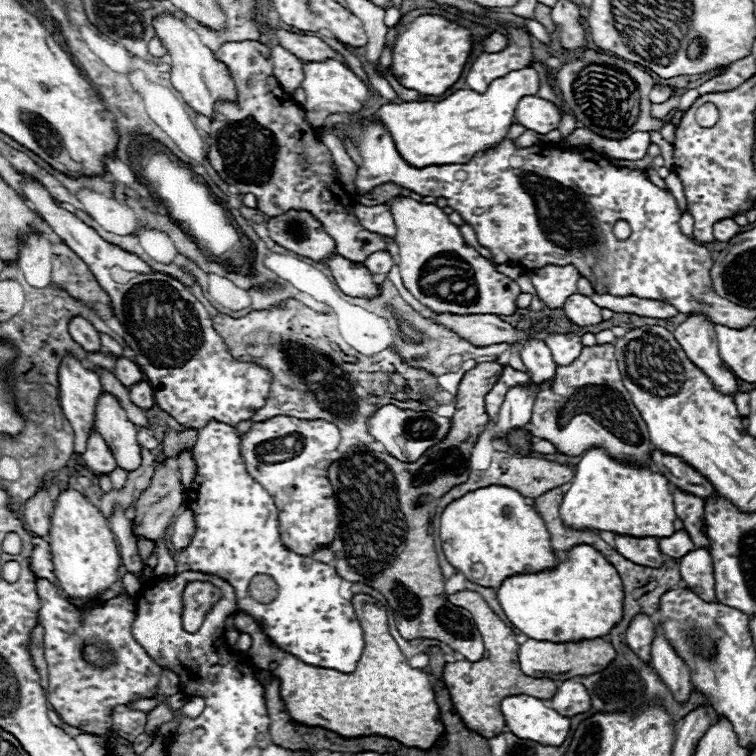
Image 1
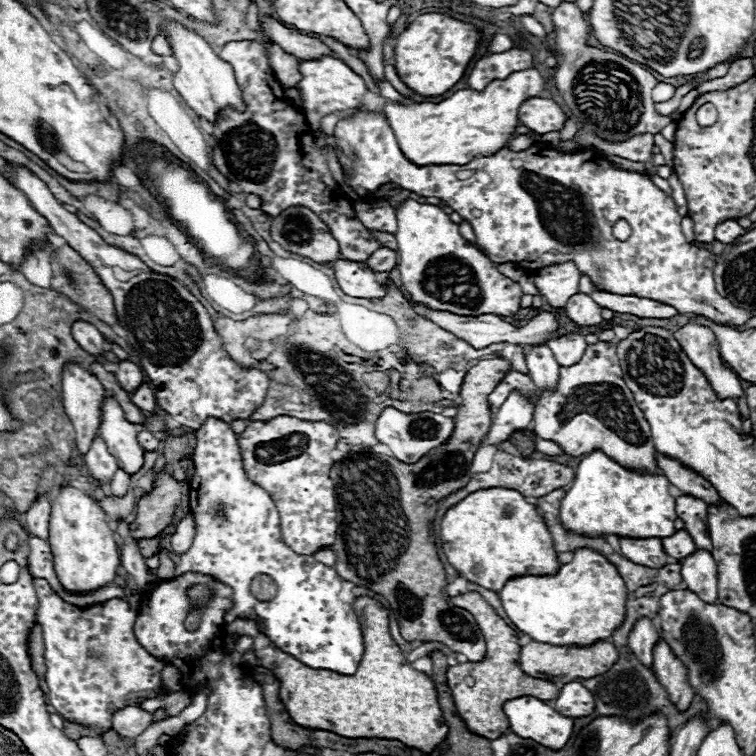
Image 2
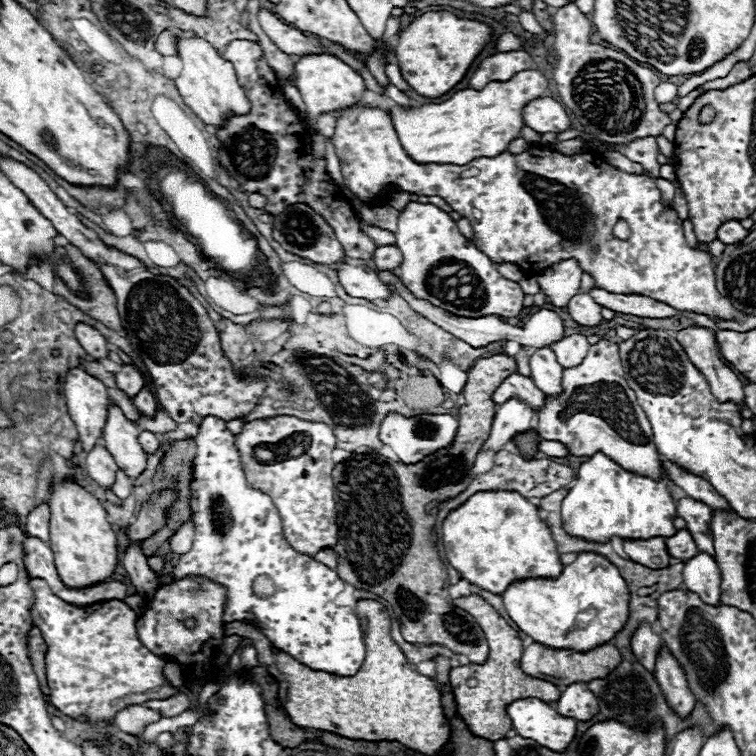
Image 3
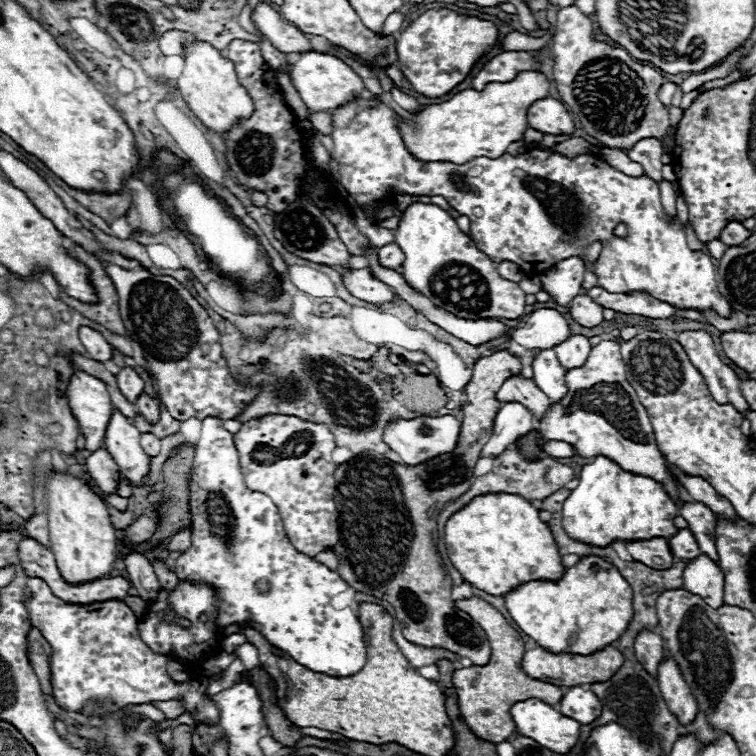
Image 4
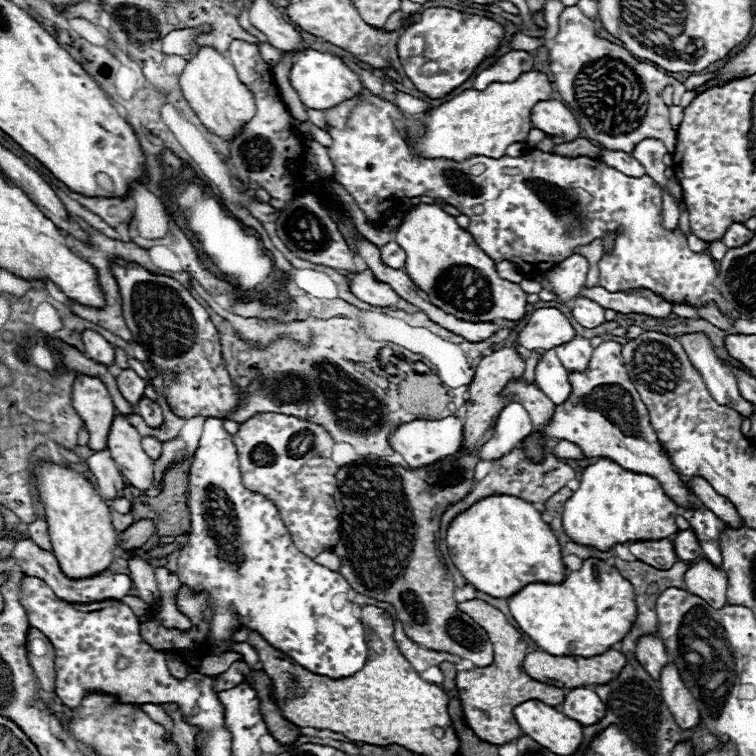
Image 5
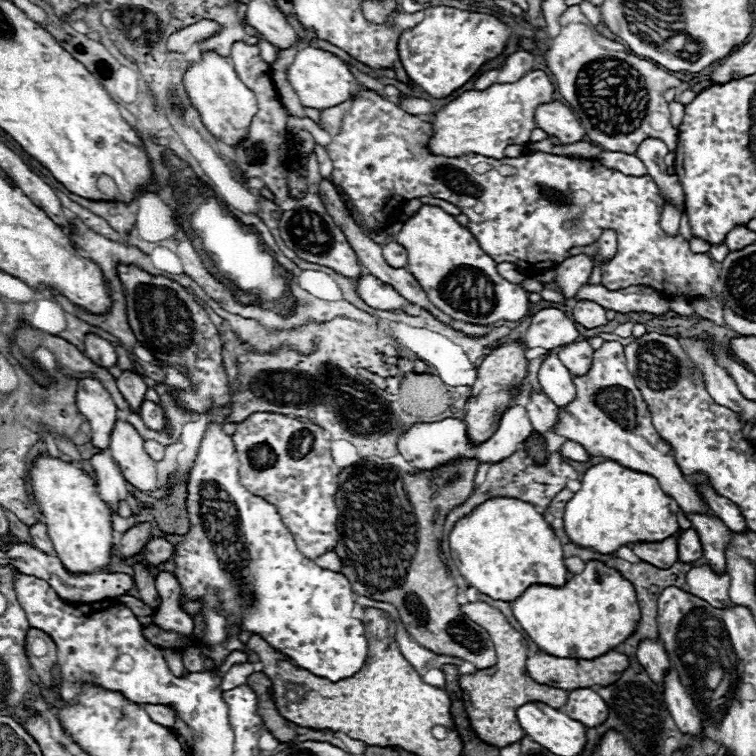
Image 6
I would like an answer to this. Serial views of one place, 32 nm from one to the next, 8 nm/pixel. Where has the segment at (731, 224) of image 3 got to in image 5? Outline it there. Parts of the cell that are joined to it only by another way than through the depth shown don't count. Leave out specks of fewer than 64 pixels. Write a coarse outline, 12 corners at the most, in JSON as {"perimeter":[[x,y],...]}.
{"perimeter":[[730,224],[722,242],[728,248],[742,246],[754,236],[744,224]]}

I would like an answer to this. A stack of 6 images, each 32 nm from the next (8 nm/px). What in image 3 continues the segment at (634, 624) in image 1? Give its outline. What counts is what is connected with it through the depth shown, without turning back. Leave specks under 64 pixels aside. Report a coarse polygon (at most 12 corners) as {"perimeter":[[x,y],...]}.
{"perimeter":[[648,622],[632,634],[630,648],[638,662],[654,672],[662,638]]}

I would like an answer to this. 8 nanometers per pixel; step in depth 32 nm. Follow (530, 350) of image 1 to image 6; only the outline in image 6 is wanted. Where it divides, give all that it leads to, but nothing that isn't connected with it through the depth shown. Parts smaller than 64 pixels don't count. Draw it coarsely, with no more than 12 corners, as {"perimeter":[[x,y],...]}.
{"perimeter":[[548,352],[538,382],[556,404],[566,406],[576,390],[572,374]]}

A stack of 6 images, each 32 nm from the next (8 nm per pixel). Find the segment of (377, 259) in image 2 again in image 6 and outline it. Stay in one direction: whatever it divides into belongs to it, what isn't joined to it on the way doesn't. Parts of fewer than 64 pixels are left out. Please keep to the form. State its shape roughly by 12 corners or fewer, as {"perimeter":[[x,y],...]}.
{"perimeter":[[398,242],[382,246],[392,268],[406,268],[408,254]]}

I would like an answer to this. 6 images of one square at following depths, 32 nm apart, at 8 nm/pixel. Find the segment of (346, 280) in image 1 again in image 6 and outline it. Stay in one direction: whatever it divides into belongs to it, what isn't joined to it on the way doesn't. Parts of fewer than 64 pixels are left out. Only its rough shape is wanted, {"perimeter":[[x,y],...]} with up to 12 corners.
{"perimeter":[[372,274],[356,278],[356,292],[378,310],[408,304],[392,286]]}

